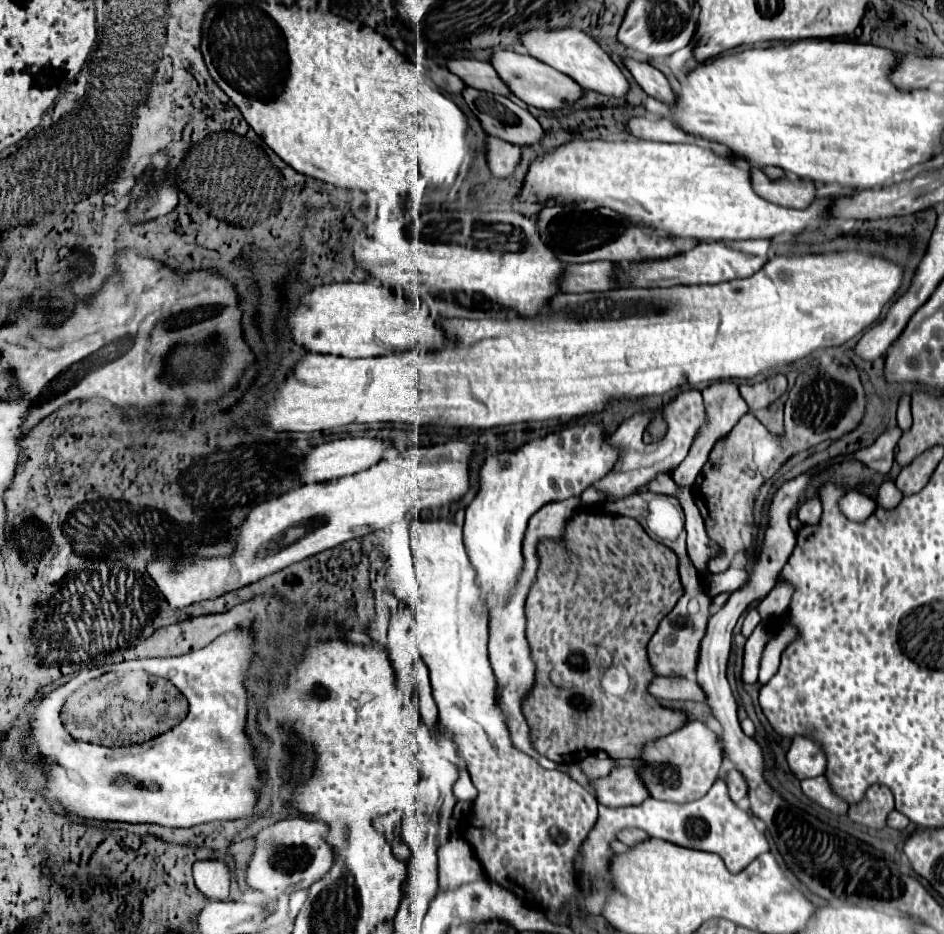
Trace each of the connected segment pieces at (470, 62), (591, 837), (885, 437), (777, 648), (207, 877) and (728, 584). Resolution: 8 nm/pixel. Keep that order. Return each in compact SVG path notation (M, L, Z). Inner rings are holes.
M453 59L447 63L449 71L455 73L467 87L481 89L481 91L493 91L497 95L509 97L509 87L505 81L497 75L491 63L477 61L477 59Z
M721 775L709 793L697 801L691 803L667 803L659 799L645 799L637 807L605 807L598 805L598 819L593 831L587 835L585 843L579 849L579 863L581 863L581 879L587 881L587 885L593 887L593 895L583 903L585 909L589 909L591 915L601 915L605 903L609 901L609 895L613 893L611 883L611 871L609 863L615 857L615 851L611 847L613 841L617 841L617 833L623 829L643 829L651 837L659 837L671 843L687 845L689 849L701 849L721 855L727 869L731 873L743 871L753 859L757 859L761 853L769 851L769 843L765 843L765 835L757 831L753 823L753 815L749 811L737 807L727 793L725 777Z
M901 429L887 431L873 445L853 453L853 459L861 461L865 467L869 467L871 471L875 471L879 475L887 475L893 465L893 449L895 449L899 437L901 437Z
M787 623L783 625L783 629L767 643L765 651L763 651L763 659L761 659L761 671L759 671L759 683L767 683L775 673L777 673L777 661L781 657L781 651L791 643L795 641L799 635L797 627Z
M203 859L195 861L193 877L197 889L213 901L223 901L229 897L231 871L223 859Z
M740 552L736 555L734 561L725 573L709 575L707 577L707 581L709 581L707 591L709 591L709 595L719 595L723 591L737 591L739 587L743 587L743 583L749 581L749 575L745 571L746 563L746 554Z

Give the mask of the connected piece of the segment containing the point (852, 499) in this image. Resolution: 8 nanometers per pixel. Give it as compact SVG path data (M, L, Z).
M849 491L839 499L839 509L849 521L865 523L865 519L877 509L877 503L867 495L861 495L857 491Z

